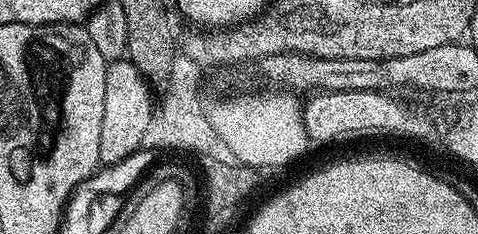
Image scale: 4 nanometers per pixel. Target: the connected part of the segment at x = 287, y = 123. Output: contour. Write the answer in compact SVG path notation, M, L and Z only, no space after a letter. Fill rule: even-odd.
M272 90L276 91L264 91L261 95L236 93L231 102L213 105L212 123L219 128L220 135L231 143L241 159L248 160L248 164L257 169L284 167L310 147L301 100L296 100L299 98L287 90Z

